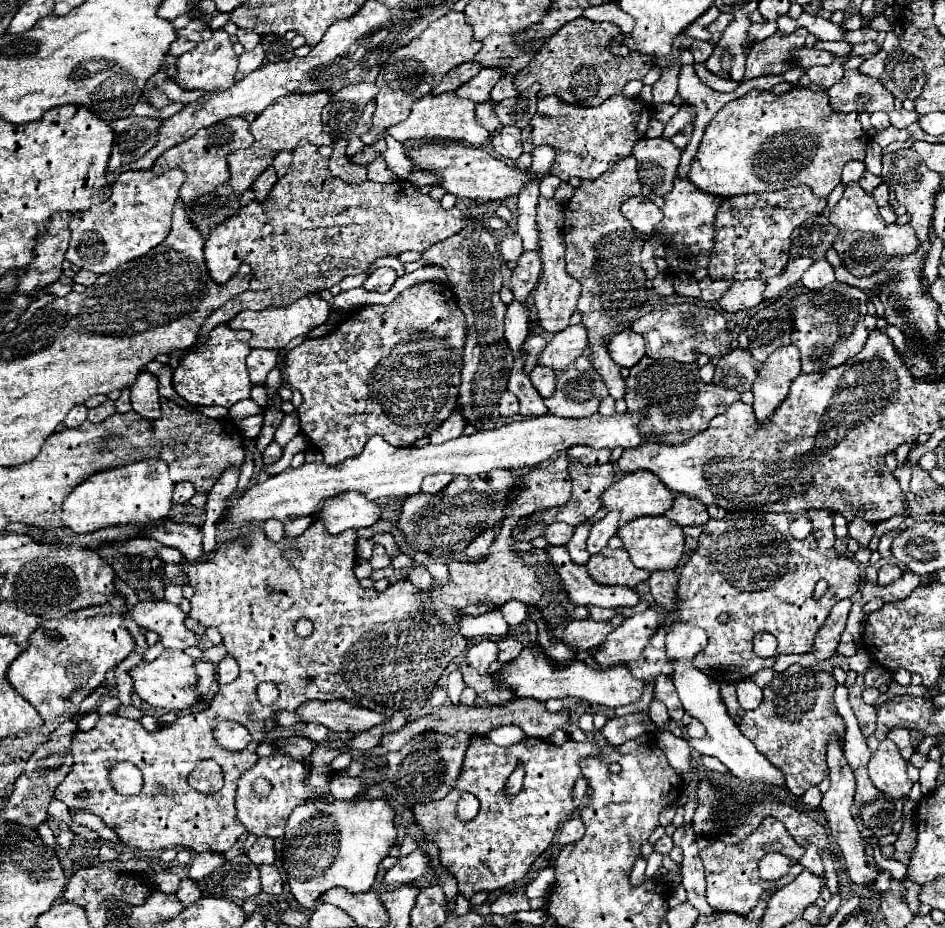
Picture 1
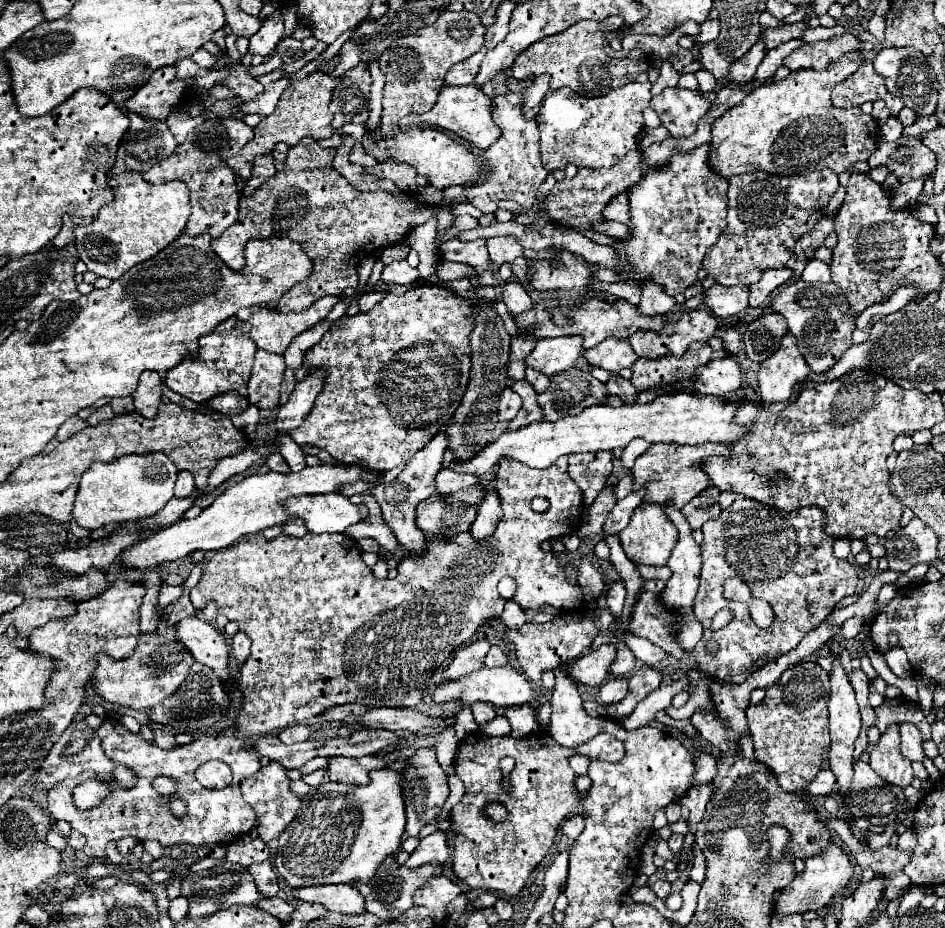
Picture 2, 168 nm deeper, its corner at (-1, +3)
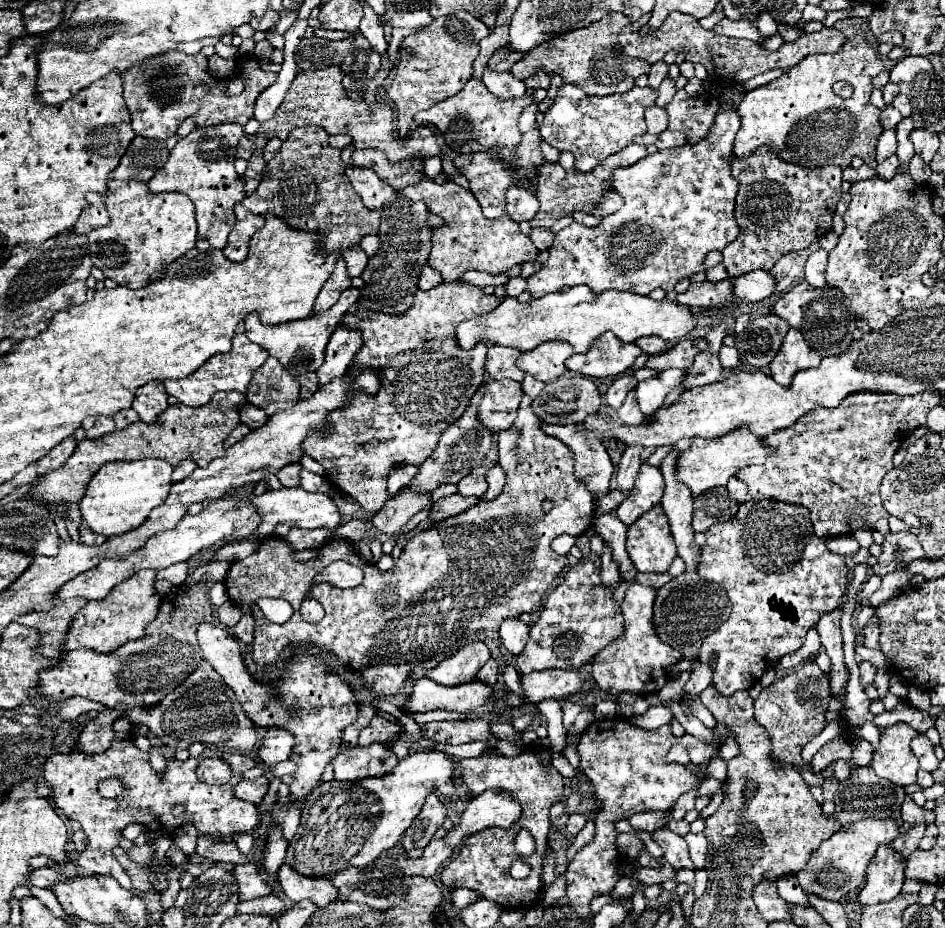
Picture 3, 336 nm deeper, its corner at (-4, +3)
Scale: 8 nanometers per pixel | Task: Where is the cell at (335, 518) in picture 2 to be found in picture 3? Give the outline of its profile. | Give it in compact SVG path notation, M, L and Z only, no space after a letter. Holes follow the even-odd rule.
M279 488L279 490L267 490L261 496L255 496L251 504L257 508L261 522L257 526L257 538L265 540L273 536L273 530L277 524L287 524L287 526L297 526L297 528L329 528L335 532L339 526L341 514L333 500L327 494L309 494L303 488Z

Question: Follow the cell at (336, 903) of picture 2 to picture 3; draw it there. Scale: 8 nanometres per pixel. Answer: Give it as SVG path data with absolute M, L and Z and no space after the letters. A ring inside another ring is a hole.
M283 864L279 868L279 876L277 876L283 892L289 896L289 900L293 902L301 902L301 900L311 900L317 906L327 906L331 902L335 902L337 898L337 890L329 880L315 880L309 876L303 876L299 872L295 872L293 868L289 868L289 864Z

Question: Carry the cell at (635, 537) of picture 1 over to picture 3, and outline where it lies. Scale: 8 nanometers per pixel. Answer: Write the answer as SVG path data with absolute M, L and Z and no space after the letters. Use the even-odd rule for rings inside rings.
M661 506L645 512L627 532L627 554L639 572L667 572L677 556L669 522Z

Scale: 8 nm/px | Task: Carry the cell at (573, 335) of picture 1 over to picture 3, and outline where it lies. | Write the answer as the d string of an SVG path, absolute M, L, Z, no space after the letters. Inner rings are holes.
M543 342L541 346L517 358L517 368L541 382L553 382L567 372L565 360L573 354L571 346L563 342Z

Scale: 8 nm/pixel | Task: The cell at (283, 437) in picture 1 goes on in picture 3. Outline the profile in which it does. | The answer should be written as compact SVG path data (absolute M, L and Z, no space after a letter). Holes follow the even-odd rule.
M339 324L337 330L333 332L333 338L329 340L329 346L325 352L325 362L317 370L319 384L325 386L333 378L339 378L343 372L347 372L347 368L353 362L353 356L359 352L361 344L363 344L363 336L359 330L345 328Z

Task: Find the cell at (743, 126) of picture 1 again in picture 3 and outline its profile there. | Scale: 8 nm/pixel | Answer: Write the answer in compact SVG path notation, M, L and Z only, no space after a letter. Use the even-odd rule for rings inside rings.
M863 36L849 38L835 54L813 54L801 64L783 72L781 78L747 92L737 106L741 128L735 136L733 154L745 156L763 144L769 144L781 160L797 166L835 164L847 168L853 156L859 156L869 168L875 168L875 144L883 132L879 124L881 110L869 100L873 78L883 72L883 60ZM847 80L855 86L851 98L833 94L831 84Z

